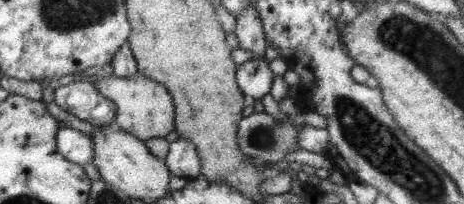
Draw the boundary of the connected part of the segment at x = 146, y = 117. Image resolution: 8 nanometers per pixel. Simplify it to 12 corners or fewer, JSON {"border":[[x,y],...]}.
{"border":[[142,74],[95,77],[113,123],[146,142],[174,137],[174,103]]}

